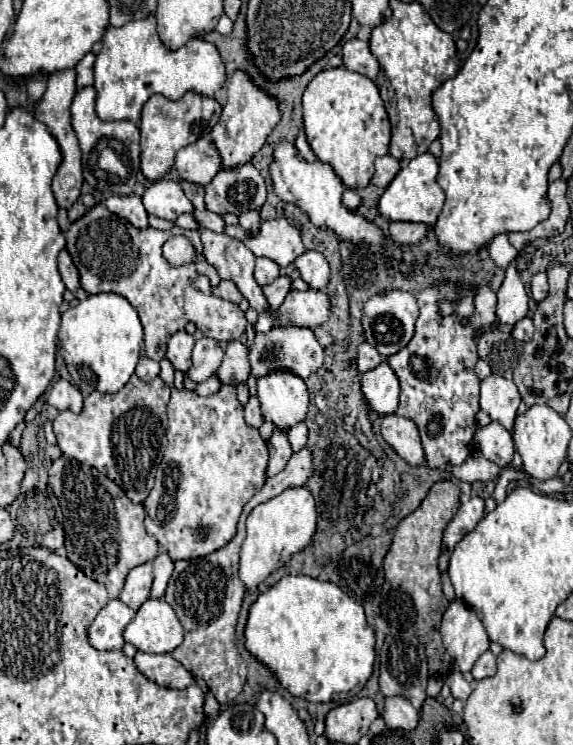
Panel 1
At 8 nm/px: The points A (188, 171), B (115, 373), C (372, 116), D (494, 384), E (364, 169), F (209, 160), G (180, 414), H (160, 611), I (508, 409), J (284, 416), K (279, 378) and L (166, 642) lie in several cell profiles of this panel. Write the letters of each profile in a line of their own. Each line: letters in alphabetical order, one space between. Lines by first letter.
A F
B
C E
D I
G
H L
J K

